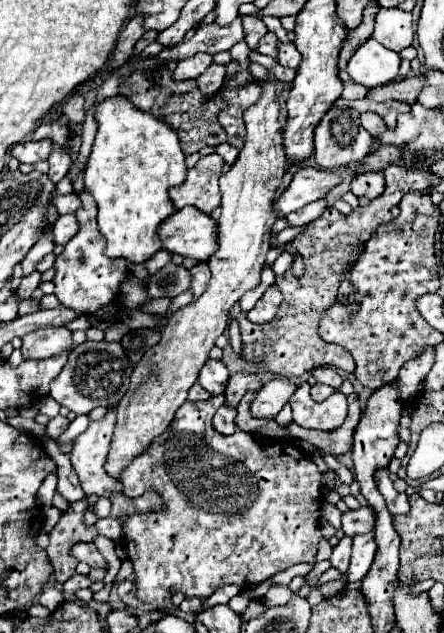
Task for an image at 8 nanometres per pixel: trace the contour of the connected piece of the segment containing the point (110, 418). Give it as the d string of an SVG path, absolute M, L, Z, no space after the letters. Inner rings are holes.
M116 407L108 411L104 419L90 423L90 427L74 441L70 459L86 495L112 497L114 493L122 493L120 481L108 477L108 473L104 471L104 461L110 449L114 425Z

